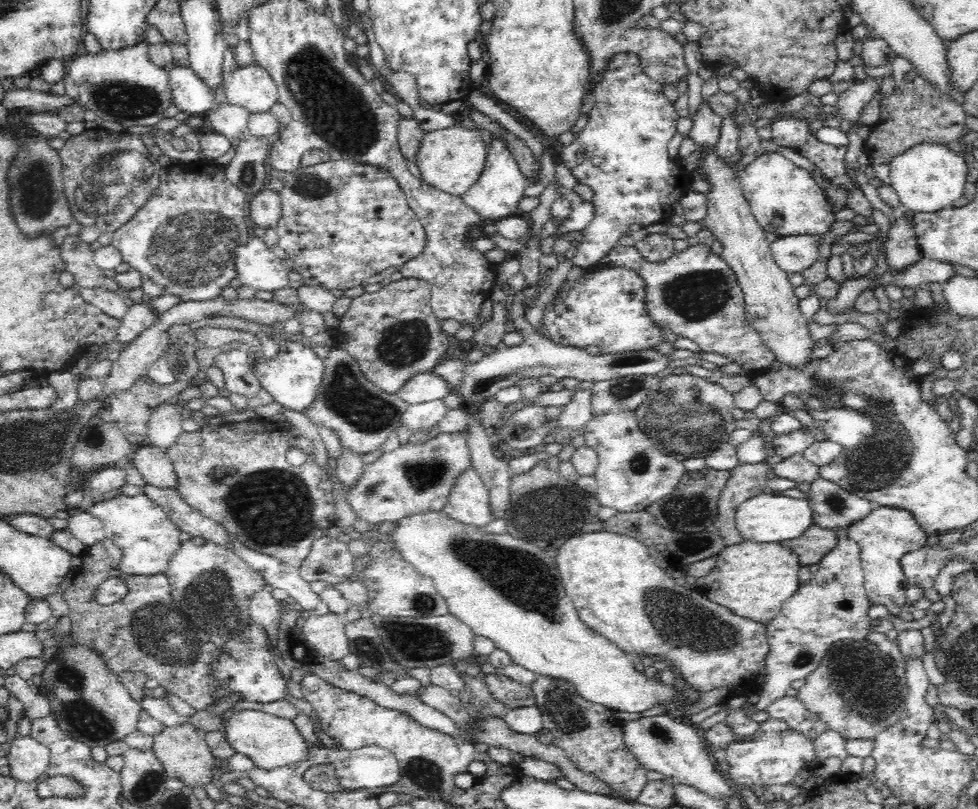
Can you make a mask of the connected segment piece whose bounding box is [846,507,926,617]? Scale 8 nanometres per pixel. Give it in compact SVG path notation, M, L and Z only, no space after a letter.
M878 507L872 511L870 516L859 520L847 528L847 535L850 540L854 541L859 548L859 555L861 556L861 565L865 574L865 589L869 601L873 606L882 605L889 611L889 615L899 617L902 610L907 604L906 588L908 580L903 571L901 560L909 555L911 552L919 551L926 544L926 535L922 529L918 527L918 523L912 517L912 513L900 509L892 509L886 507Z

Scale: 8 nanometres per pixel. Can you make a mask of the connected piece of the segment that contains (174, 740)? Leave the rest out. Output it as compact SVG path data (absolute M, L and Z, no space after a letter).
M192 724L171 729L165 728L153 740L153 753L160 766L164 767L164 772L168 778L176 778L176 780L182 782L184 787L190 789L204 788L212 782L212 778L214 778L212 768L214 768L215 757L207 746L205 737L202 737Z

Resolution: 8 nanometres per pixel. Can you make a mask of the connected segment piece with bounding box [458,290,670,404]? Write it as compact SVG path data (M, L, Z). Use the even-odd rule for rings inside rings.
M518 290L514 295L516 296L514 304L510 306L510 325L512 329L522 333L523 342L512 348L502 346L500 349L494 349L489 354L485 354L480 361L474 363L466 361L462 386L458 392L465 403L475 404L480 400L490 399L503 388L516 386L527 378L538 379L541 376L554 376L559 380L574 378L581 383L593 384L628 374L658 374L670 362L665 355L661 355L654 349L640 352L602 352L594 355L589 354L585 348L556 345L546 340L525 318L522 290Z

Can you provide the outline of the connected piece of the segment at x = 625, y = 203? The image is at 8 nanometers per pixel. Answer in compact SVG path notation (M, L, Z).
M618 55L613 60L611 67L608 67L608 72L604 73L602 80L595 86L596 101L589 112L588 125L582 129L582 132L577 134L578 137L572 144L564 146L564 150L562 150L562 154L560 154L562 159L561 163L565 164L566 167L572 171L572 175L578 179L580 184L585 184L594 191L593 204L595 207L595 216L587 228L583 230L583 241L577 246L577 253L574 258L571 259L574 266L580 267L583 270L588 267L592 268L593 266L598 266L598 264L606 258L606 255L618 246L618 240L620 240L622 236L631 233L629 226L632 226L632 224L640 224L646 227L649 224L668 221L674 214L671 203L685 196L691 190L693 181L691 174L684 171L684 168L681 168L678 164L678 159L671 158L670 154L668 154L668 144L672 138L676 136L676 133L679 132L677 120L680 116L676 108L674 108L674 105L666 98L664 89L665 87L658 81L648 79L648 77L640 71L640 65L638 65L636 59L632 58L632 55Z

